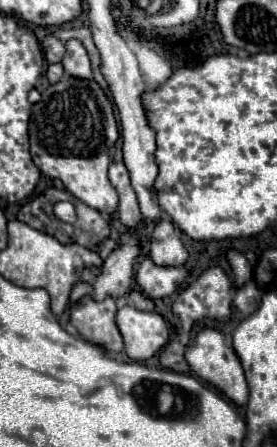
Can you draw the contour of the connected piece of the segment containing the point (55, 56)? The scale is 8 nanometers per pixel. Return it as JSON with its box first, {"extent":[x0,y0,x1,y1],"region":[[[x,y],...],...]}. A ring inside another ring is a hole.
{"extent":[41,35,65,63],"region":[[[47,35],[41,41],[41,47],[43,47],[47,63],[59,63],[63,59],[63,55],[65,55],[65,45],[57,37],[53,37],[53,35]]]}

